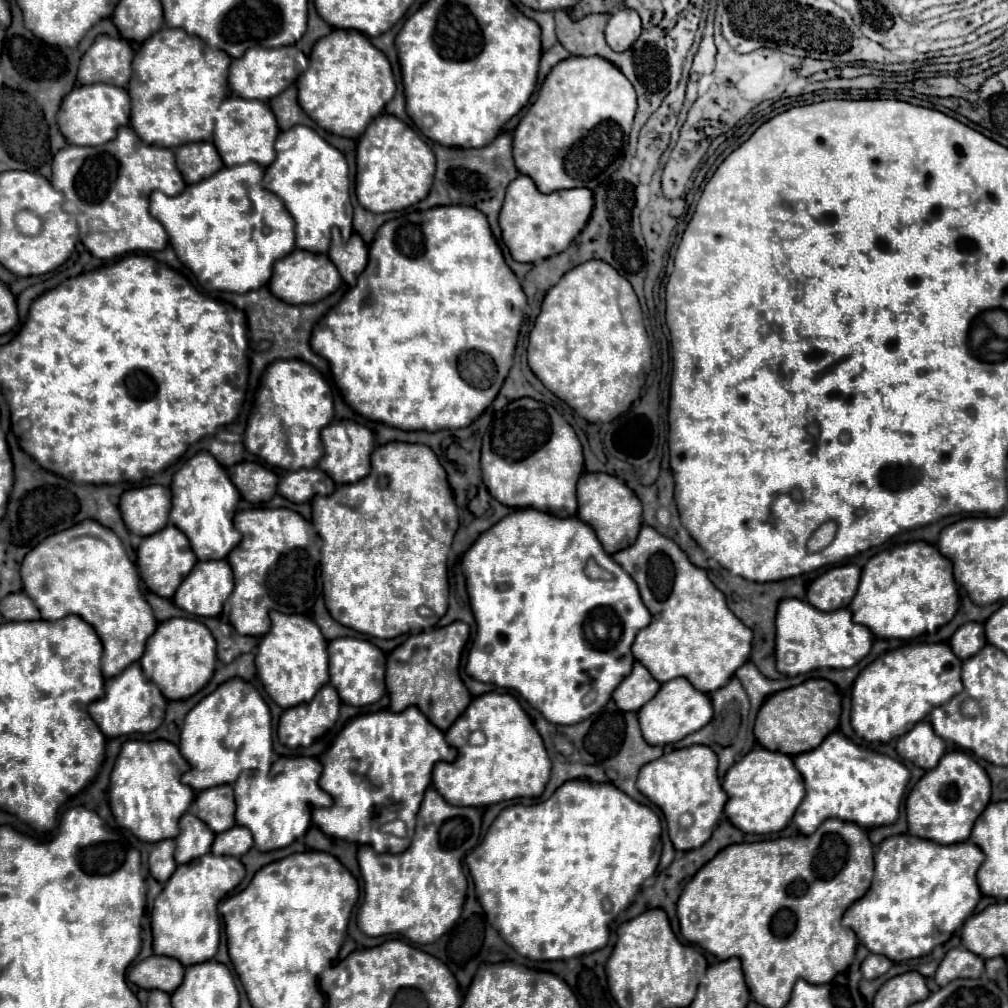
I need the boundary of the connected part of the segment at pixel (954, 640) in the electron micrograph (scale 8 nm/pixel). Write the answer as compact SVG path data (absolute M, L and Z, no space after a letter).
M979 622L963 624L949 640L951 650L961 660L975 656L983 648L983 644L987 644L987 640L985 640L985 632L983 632L983 624L979 624Z

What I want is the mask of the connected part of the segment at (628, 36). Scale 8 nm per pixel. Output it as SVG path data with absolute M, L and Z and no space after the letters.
M623 8L613 14L605 28L605 40L611 50L625 52L641 34L641 18L635 10Z

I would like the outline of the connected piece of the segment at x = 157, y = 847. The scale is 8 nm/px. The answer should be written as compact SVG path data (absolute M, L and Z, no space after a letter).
M161 840L153 844L153 850L149 854L149 872L161 884L167 882L177 868L173 852L175 852L175 840Z

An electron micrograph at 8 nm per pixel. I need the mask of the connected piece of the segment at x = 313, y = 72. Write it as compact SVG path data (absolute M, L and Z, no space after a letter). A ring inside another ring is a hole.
M333 30L321 38L309 56L309 68L297 80L298 103L309 118L313 118L323 130L357 140L367 124L383 114L385 104L395 94L395 80L389 60L377 50L369 38L355 30ZM303 96L303 104L301 104Z

